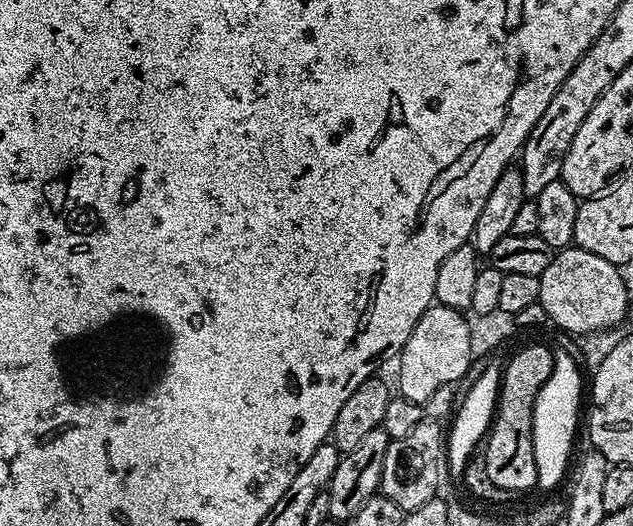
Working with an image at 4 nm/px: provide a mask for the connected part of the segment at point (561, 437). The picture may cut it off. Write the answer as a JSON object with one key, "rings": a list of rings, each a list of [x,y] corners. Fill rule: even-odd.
{"rings":[[[558,351],[555,354],[554,370],[549,380],[541,388],[534,405],[533,448],[534,463],[537,467],[536,487],[553,489],[562,479],[566,479],[570,464],[569,458],[575,440],[577,420],[581,418],[581,374],[578,361],[572,356]]]}

